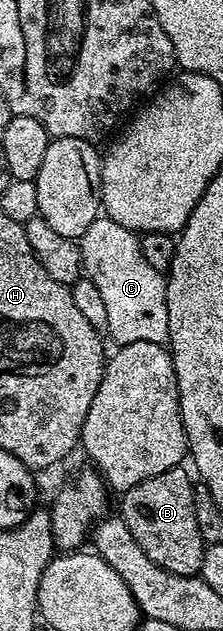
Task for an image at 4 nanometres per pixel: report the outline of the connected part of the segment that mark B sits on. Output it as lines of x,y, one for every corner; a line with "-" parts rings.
179,465
173,470
158,472
158,476
150,476
150,480
142,480
142,484
123,491
118,514
126,528
130,528
130,536
138,540
154,564
178,576
196,576
202,568
206,543
194,517
194,478
184,469

